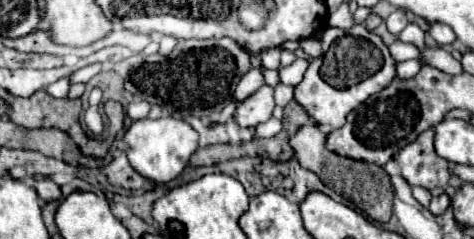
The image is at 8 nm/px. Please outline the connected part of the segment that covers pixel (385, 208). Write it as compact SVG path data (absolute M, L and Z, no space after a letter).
M309 122L303 128L299 128L299 132L291 138L291 146L295 150L295 158L299 160L299 164L303 168L315 172L325 186L331 186L337 194L351 200L369 218L379 220L379 222L389 222L391 212L393 212L395 192L393 192L393 186L391 186L385 170L377 164L339 156L339 154L325 148L325 140L327 140L327 132L321 126L317 126L315 122Z

